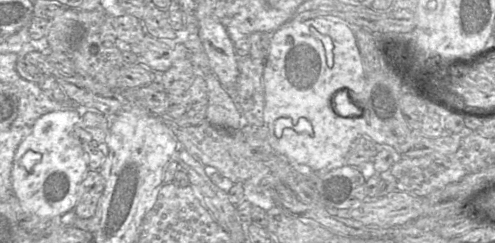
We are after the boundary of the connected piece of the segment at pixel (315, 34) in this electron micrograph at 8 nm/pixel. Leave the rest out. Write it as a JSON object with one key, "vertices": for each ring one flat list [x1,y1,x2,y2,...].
{"vertices":[[323,16,314,19,308,19,305,21,298,21,297,19,291,19,275,30,270,35,270,42,268,47,268,54,264,61,263,70,263,85,264,85,264,126,268,130,268,140,272,148,278,153,287,156,288,158,308,166,314,172,327,171,336,166,345,165,344,158,346,157,352,143,363,135,356,134,356,125,363,122,352,121,349,119,362,119,362,116,342,116,339,115,333,106,333,97,339,91,348,91,350,97,365,111,365,105,368,101,368,85,366,79,366,72,364,69,363,60,357,45,355,36,355,27,348,24,344,19,337,16]]}

